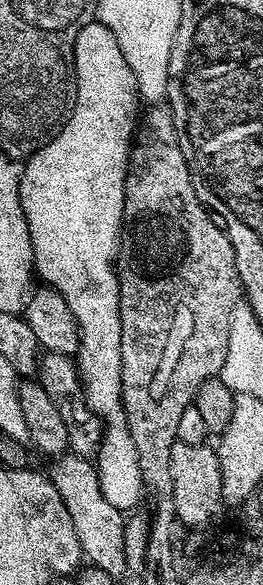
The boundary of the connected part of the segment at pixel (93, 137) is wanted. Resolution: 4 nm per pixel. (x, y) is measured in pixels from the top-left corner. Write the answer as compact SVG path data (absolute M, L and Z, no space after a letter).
M99 21L87 23L82 25L82 29L78 29L78 37L74 37L74 69L76 70L76 94L72 110L56 134L43 147L39 147L34 154L29 155L23 164L20 173L20 204L22 205L22 213L26 213L26 225L30 229L32 265L35 274L39 278L41 275L44 278L41 280L52 290L59 293L66 301L66 305L70 305L70 313L74 313L74 321L80 330L80 348L76 350L74 362L76 370L80 372L80 386L84 392L84 399L88 402L89 409L100 418L102 424L100 447L94 456L98 481L102 487L102 497L106 497L106 501L110 501L110 505L114 505L114 509L118 509L121 513L128 513L136 509L131 509L131 507L138 506L140 498L145 498L146 488L142 481L142 469L138 465L138 449L134 449L134 437L130 437L124 403L120 399L120 386L122 385L122 321L120 320L120 279L116 275L115 265L116 256L120 254L120 237L124 230L124 186L126 185L126 173L128 172L128 154L132 151L132 137L136 134L138 126L138 110L136 111L138 92L134 81L134 73L131 71L130 65L126 65L126 56L123 55L122 48L118 46L114 33L110 33L110 29L106 29L106 25L102 25Z

